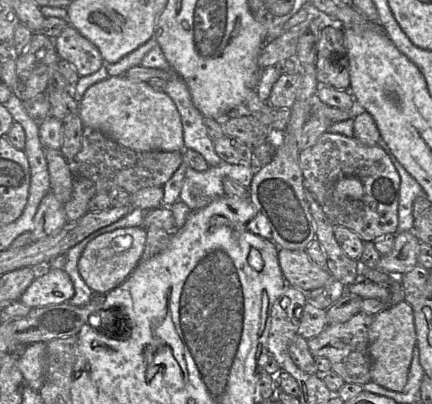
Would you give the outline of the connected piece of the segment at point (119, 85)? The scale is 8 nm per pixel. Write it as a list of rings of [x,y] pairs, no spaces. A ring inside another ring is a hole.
[[[125,75],[109,76],[90,86],[79,102],[79,116],[84,127],[100,131],[118,144],[136,151],[180,151],[186,148],[178,109],[168,94],[156,91],[148,82],[133,81]]]

